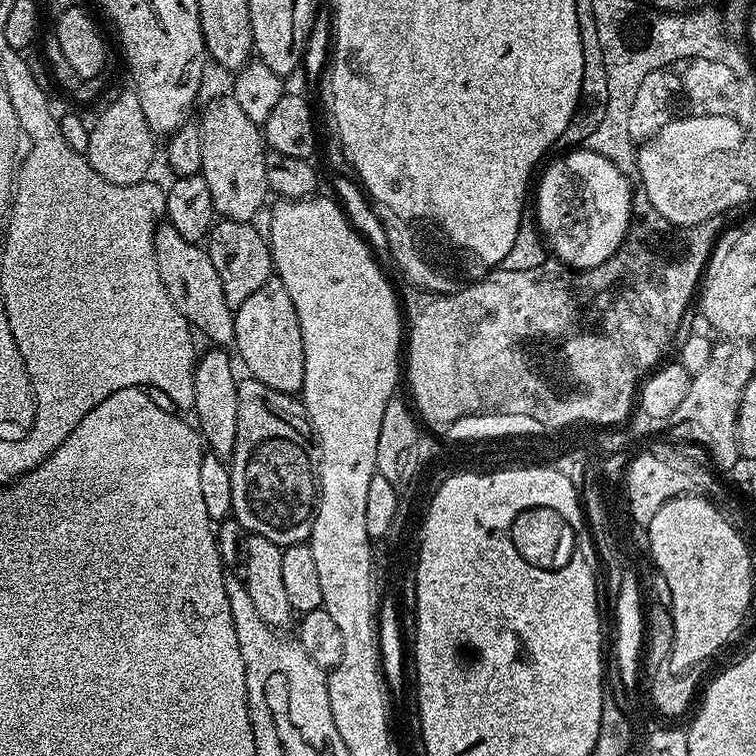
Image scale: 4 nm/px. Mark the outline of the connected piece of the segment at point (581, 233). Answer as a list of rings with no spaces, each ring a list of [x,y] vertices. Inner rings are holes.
[[[568,150],[563,154],[561,160],[554,161],[545,170],[540,180],[534,205],[536,219],[553,257],[577,270],[593,268],[609,260],[622,246],[634,220],[634,189],[624,177],[625,169],[602,154],[585,150]]]

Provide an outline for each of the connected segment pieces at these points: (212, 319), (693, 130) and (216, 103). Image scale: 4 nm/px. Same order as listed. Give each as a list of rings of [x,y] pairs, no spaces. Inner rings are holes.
[[[164,222],[159,225],[154,234],[154,258],[158,262],[158,274],[162,274],[162,286],[170,294],[174,306],[179,310],[189,325],[213,345],[228,346],[234,341],[234,312],[226,306],[226,294],[222,294],[222,282],[218,278],[218,270],[214,270],[214,262],[210,262],[207,251],[199,243],[182,238],[174,226]]]
[[[684,120],[684,124],[672,124],[672,130],[660,128],[652,136],[652,144],[639,145],[639,155],[634,164],[636,168],[640,167],[640,180],[644,183],[642,192],[647,196],[647,203],[656,208],[657,217],[665,216],[668,219],[665,221],[672,226],[687,226],[715,220],[723,217],[723,212],[741,207],[740,196],[744,196],[744,184],[740,184],[740,175],[734,174],[732,169],[732,161],[740,144],[740,128],[730,132],[730,122],[732,120],[724,120],[722,124],[722,120],[714,120],[714,124],[710,124],[708,120]]]
[[[224,94],[217,100],[212,100],[204,108],[204,117],[198,120],[200,133],[202,134],[202,166],[200,172],[206,178],[206,186],[210,186],[210,198],[216,207],[216,216],[225,220],[255,221],[264,199],[270,196],[266,170],[266,145],[261,129],[238,107],[231,94]]]

